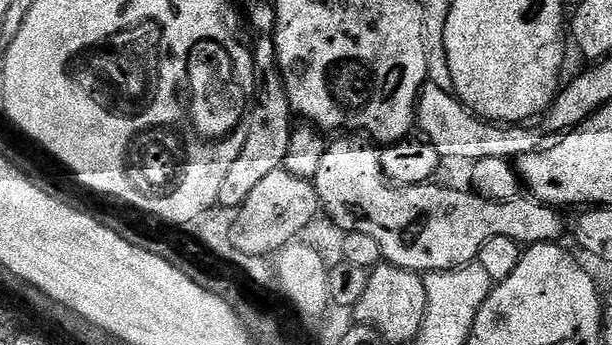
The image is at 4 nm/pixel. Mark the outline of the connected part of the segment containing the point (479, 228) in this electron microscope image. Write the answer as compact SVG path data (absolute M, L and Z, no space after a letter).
M351 135L340 137L343 137L340 141L328 144L314 179L320 210L325 217L327 213L339 231L377 239L383 245L386 264L422 275L472 264L481 247L489 239L497 239L497 235L513 239L520 247L560 240L562 212L530 195L520 195L511 201L487 201L474 192L442 189L436 183L397 185L383 174L380 150L374 144Z

